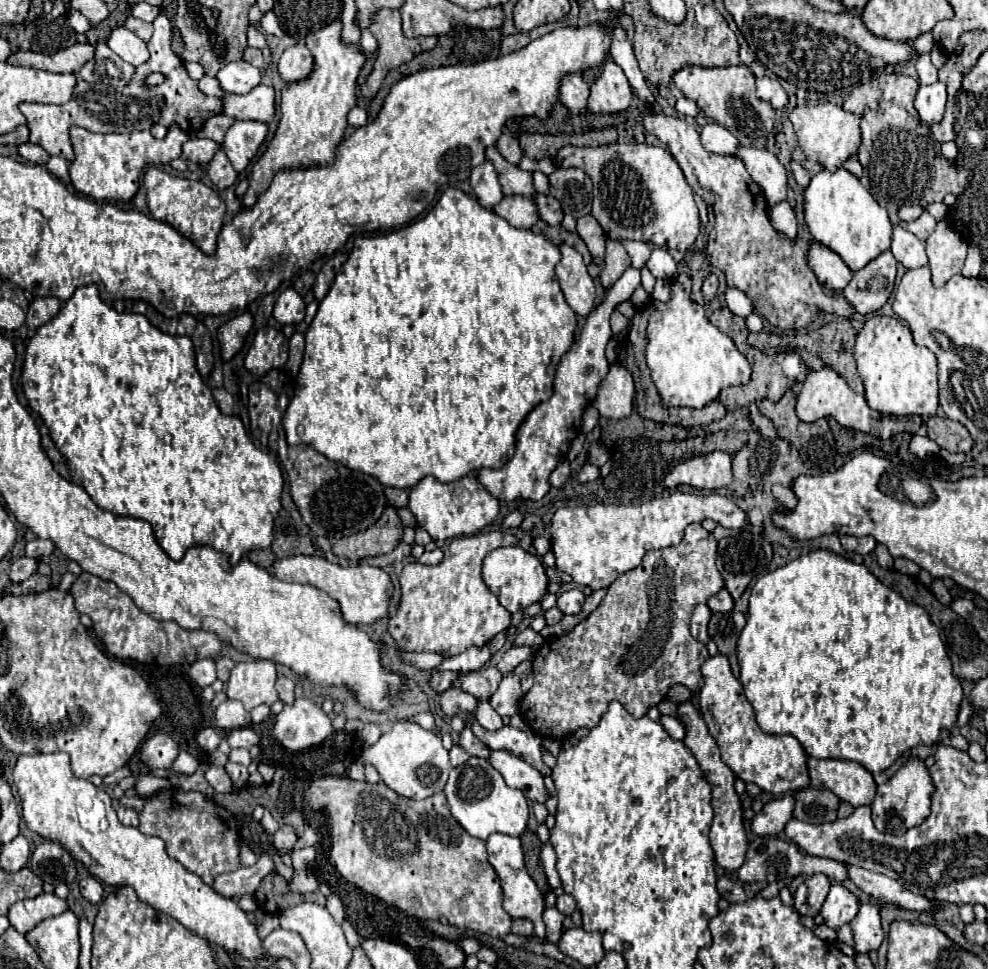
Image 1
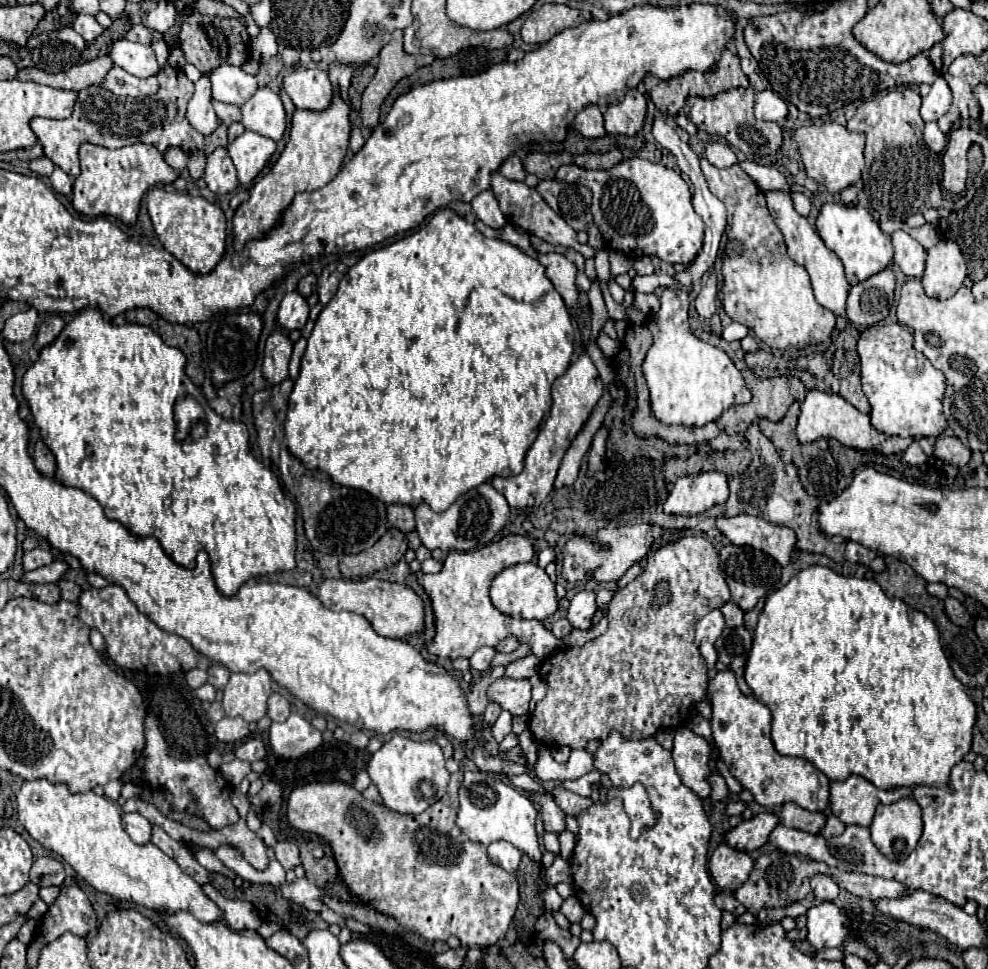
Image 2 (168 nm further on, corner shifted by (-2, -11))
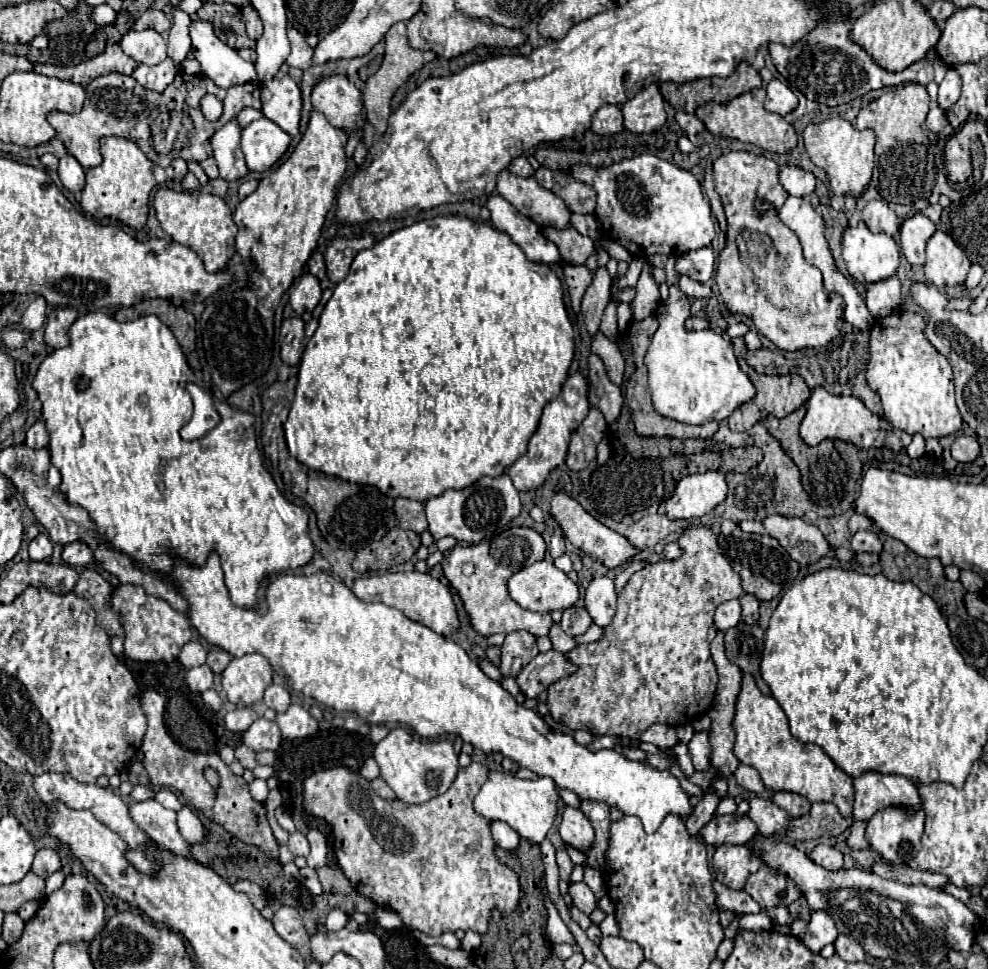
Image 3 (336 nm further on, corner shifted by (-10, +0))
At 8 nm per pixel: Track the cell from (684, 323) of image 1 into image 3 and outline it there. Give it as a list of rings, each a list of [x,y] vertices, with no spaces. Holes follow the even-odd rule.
[[[677,284],[669,286],[669,298],[659,304],[655,318],[659,320],[659,328],[651,338],[645,364],[649,368],[653,406],[661,416],[685,424],[721,422],[737,406],[755,396],[755,386],[739,368],[731,342],[717,332],[693,332],[685,328],[685,320],[689,318],[689,298]]]

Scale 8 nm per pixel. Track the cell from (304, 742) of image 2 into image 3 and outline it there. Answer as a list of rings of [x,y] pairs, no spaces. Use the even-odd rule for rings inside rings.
[[[291,704],[287,708],[287,712],[277,714],[275,722],[279,724],[283,738],[287,738],[287,740],[307,738],[307,736],[317,734],[317,730],[319,730],[319,722],[299,704]]]

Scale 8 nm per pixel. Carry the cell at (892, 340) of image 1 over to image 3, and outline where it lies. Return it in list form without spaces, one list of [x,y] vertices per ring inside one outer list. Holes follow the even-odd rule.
[[[895,312],[891,316],[879,318],[871,328],[869,340],[869,366],[867,366],[867,384],[881,396],[883,416],[895,428],[907,434],[921,434],[923,438],[941,438],[947,434],[955,434],[961,428],[961,414],[955,406],[955,392],[953,392],[953,372],[949,360],[935,352],[931,342],[923,334],[925,320],[917,312]]]

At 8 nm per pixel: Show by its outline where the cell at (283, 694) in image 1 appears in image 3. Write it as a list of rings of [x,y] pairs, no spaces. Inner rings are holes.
[[[271,684],[265,692],[265,698],[263,702],[267,704],[267,708],[273,708],[275,712],[285,712],[291,704],[291,698],[289,698],[289,692],[287,688],[283,686],[277,686],[277,684]]]

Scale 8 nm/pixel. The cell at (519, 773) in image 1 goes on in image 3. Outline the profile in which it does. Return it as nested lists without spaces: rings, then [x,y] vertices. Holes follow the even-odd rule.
[[[573,806],[563,808],[559,834],[561,834],[563,842],[571,844],[577,850],[583,850],[583,848],[591,846],[593,844],[593,836],[595,836],[589,820],[585,818],[585,814],[579,808],[573,808]]]

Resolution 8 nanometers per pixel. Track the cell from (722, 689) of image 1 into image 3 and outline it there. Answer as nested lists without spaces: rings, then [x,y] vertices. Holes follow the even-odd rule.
[[[743,674],[731,726],[735,732],[735,756],[739,762],[753,766],[769,790],[795,792],[809,802],[831,802],[845,818],[851,818],[853,778],[847,776],[817,744],[803,744],[791,736],[785,712],[773,696],[761,694],[751,674]]]

